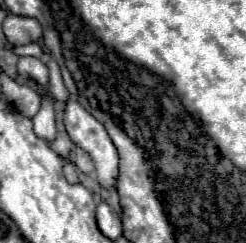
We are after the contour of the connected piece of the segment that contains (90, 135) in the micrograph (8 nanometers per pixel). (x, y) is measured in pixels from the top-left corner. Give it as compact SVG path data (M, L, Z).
M69 100L65 106L65 128L71 140L83 148L97 170L97 182L103 188L115 188L119 178L119 156L105 126L95 120L79 102Z

